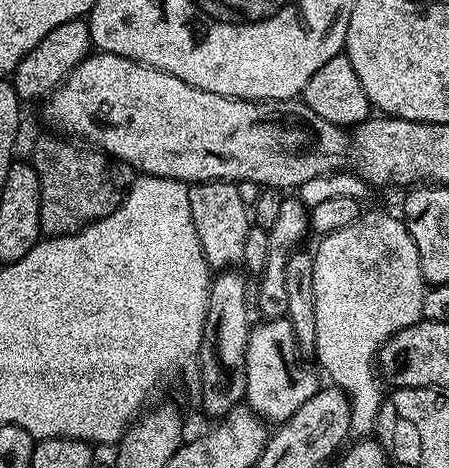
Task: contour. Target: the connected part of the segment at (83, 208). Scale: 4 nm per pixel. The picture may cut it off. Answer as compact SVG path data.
M55 135L41 136L32 145L29 156L41 185L39 230L47 237L72 235L90 223L109 217L109 213L116 211L123 203L123 196L130 191L131 184L137 178L134 167L114 159L106 151Z

